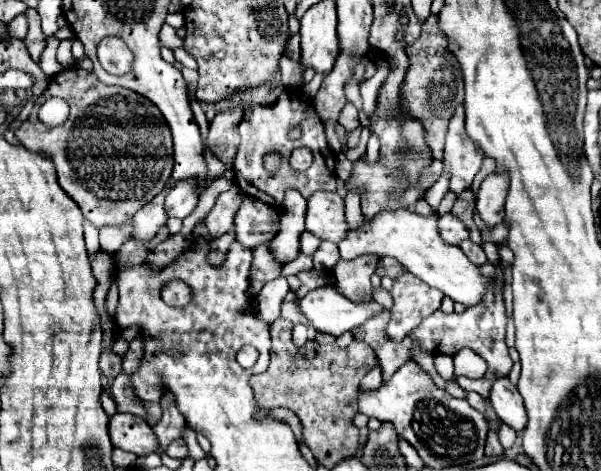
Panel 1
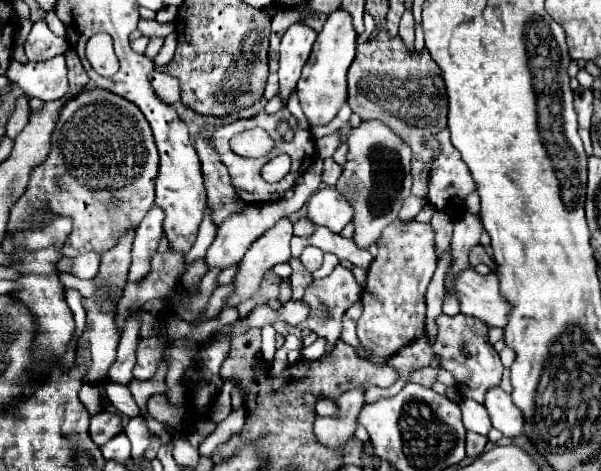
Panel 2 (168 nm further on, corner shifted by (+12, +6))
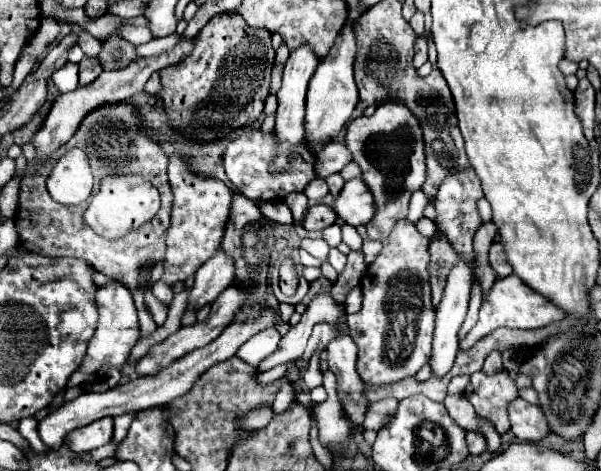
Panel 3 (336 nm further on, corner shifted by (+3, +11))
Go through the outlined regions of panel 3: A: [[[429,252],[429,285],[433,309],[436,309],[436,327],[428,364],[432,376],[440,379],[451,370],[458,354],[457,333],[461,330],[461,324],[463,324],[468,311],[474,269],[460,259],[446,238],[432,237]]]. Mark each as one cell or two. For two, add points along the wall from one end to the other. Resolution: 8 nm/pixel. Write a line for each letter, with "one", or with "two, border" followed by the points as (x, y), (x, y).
A: two, border (459, 258), (449, 271), (436, 309)

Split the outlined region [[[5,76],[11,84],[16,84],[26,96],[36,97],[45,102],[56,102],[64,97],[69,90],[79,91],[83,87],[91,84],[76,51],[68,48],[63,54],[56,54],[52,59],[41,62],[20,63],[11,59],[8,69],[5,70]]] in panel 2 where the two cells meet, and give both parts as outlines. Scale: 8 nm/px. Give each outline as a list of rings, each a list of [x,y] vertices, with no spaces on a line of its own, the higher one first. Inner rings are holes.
[[[68,48],[63,55],[65,56],[67,68],[66,75],[69,82],[69,88],[73,91],[79,91],[83,87],[89,86],[91,81],[80,62],[80,59],[77,57],[76,51],[72,48]]]
[[[56,54],[41,62],[20,63],[11,59],[5,76],[26,96],[56,102],[69,93],[65,56]]]

